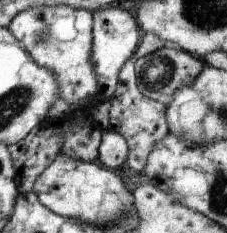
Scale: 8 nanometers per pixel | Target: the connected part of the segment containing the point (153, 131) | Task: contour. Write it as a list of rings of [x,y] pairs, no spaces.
[[[146,32],[143,40],[136,51],[136,54],[124,64],[120,72],[120,82],[116,89],[115,96],[110,99],[111,108],[109,111],[109,129],[119,131],[120,134],[127,138],[129,144],[129,157],[127,165],[135,171],[144,170],[148,164],[148,156],[152,154],[152,150],[156,148],[156,144],[164,140],[168,136],[168,120],[166,120],[166,107],[163,102],[148,98],[140,92],[140,87],[137,83],[136,62],[144,56],[148,56],[156,50],[172,46],[172,42],[166,42],[164,38],[160,38],[154,32]]]

